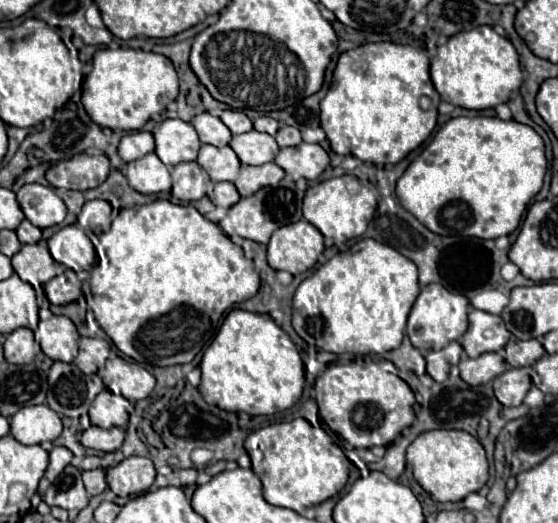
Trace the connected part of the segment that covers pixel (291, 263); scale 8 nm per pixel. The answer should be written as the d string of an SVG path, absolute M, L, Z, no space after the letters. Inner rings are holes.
M297 221L283 225L273 233L267 247L267 263L273 269L297 275L309 271L317 263L323 249L321 231L307 221Z

